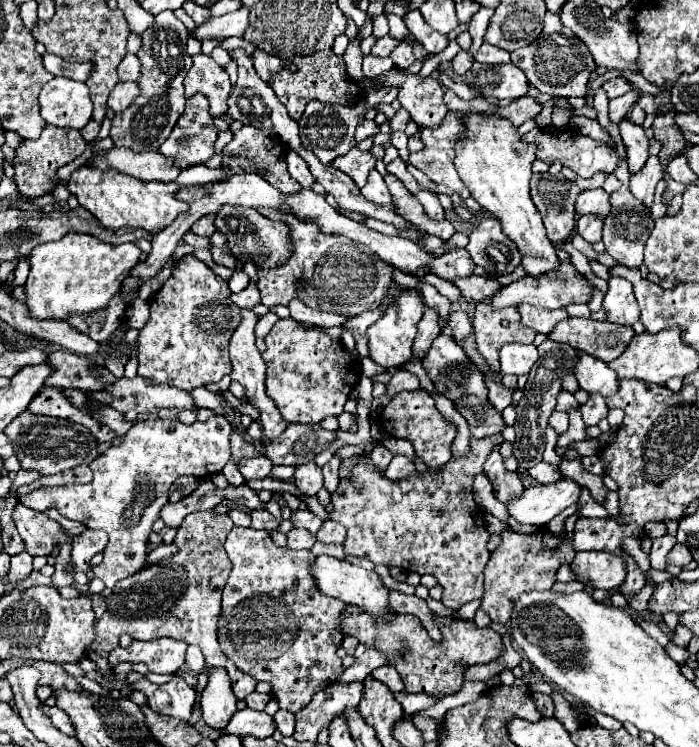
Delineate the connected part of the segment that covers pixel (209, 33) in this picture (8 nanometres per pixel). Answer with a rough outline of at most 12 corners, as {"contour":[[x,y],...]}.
{"contour":[[248,10],[208,18],[190,36],[242,36],[248,28]]}

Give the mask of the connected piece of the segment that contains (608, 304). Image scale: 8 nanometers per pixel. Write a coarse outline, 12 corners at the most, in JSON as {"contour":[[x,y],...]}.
{"contour":[[610,278],[602,308],[612,324],[632,326],[640,308],[632,284]]}

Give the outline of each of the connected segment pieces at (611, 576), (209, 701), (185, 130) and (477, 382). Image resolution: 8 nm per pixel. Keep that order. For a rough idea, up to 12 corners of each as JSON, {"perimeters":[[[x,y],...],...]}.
{"perimeters":[[[576,552],[570,566],[592,588],[616,588],[624,560],[606,552]],[[208,670],[202,720],[224,728],[236,712],[228,672]],[[206,96],[186,100],[158,152],[180,170],[214,156]],[[440,334],[422,360],[436,390],[454,404],[488,402],[480,368]]]}

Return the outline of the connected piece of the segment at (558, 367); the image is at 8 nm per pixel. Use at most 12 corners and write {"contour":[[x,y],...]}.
{"contour":[[544,340],[516,404],[514,456],[542,460],[548,416],[578,350]]}

